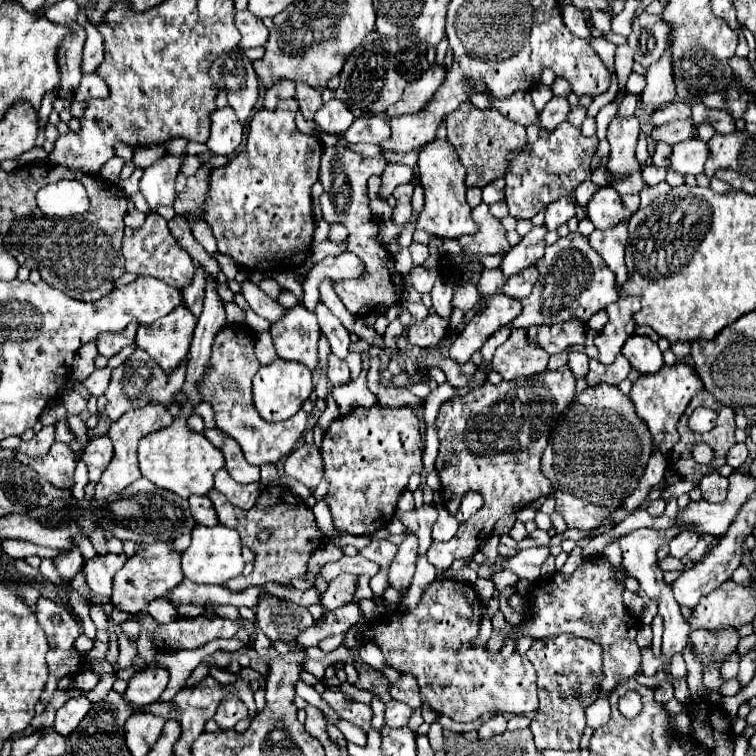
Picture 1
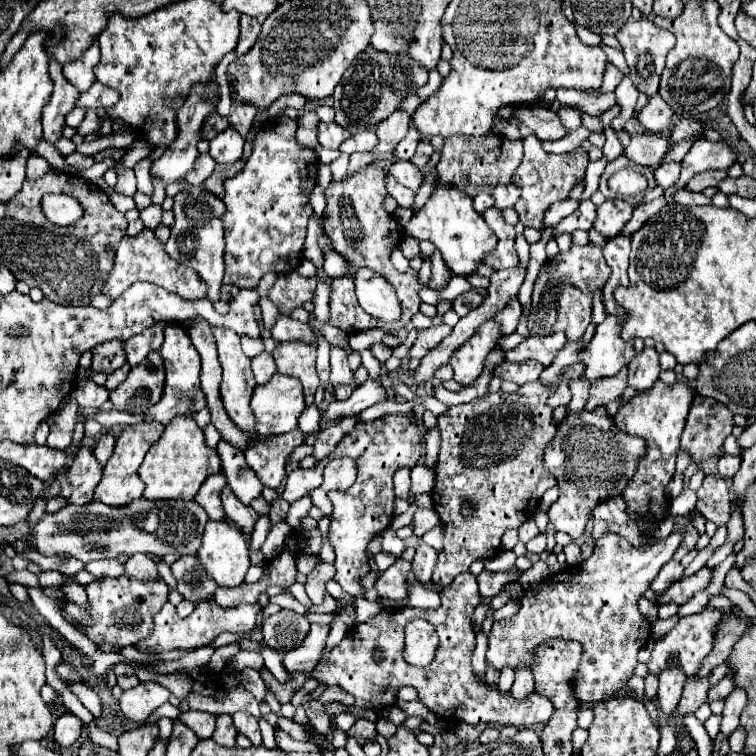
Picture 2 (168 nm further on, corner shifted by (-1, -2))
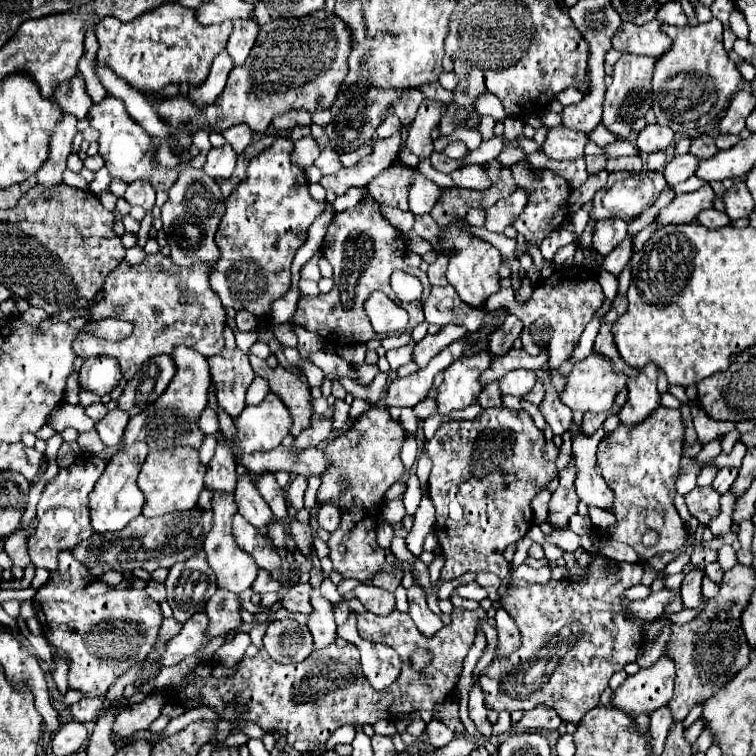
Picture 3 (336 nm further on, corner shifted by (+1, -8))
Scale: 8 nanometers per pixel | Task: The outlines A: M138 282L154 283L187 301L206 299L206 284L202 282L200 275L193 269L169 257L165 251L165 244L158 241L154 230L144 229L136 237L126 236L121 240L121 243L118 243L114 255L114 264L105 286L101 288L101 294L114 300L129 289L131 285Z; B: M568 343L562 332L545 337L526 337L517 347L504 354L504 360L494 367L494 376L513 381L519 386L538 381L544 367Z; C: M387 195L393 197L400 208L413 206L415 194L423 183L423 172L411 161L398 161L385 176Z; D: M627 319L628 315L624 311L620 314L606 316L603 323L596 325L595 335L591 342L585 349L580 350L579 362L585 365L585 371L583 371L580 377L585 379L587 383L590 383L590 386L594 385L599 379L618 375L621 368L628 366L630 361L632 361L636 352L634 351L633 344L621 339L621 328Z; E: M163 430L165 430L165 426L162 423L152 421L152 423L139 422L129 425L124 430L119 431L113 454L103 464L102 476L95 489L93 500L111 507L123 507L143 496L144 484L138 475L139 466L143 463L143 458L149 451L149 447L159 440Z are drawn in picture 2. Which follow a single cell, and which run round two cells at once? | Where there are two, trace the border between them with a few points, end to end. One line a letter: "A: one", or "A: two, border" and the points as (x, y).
A: one
B: two, border (503, 360), (520, 362), (533, 359), (544, 366)
C: two, border (388, 174), (400, 184), (415, 192)
D: one
E: one

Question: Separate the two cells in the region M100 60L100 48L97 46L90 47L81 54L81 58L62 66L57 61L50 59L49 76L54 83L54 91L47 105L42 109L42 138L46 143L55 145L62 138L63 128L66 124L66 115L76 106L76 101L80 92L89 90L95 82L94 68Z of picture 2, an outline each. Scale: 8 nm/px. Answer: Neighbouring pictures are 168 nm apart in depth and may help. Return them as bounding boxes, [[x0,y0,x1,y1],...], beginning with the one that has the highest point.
[[62,46,100,92],[42,59,80,145]]

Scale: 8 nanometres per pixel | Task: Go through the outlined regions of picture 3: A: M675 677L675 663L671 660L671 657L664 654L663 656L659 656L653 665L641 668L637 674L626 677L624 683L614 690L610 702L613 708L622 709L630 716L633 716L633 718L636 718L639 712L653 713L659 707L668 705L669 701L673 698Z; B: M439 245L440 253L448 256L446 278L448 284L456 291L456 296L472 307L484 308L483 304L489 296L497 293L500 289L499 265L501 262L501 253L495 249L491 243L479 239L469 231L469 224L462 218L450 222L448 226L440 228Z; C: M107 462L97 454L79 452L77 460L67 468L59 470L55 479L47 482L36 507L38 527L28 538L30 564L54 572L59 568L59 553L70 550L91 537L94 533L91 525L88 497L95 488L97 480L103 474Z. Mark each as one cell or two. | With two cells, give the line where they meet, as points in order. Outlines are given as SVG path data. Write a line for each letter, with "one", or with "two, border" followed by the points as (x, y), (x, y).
A: one
B: one
C: one

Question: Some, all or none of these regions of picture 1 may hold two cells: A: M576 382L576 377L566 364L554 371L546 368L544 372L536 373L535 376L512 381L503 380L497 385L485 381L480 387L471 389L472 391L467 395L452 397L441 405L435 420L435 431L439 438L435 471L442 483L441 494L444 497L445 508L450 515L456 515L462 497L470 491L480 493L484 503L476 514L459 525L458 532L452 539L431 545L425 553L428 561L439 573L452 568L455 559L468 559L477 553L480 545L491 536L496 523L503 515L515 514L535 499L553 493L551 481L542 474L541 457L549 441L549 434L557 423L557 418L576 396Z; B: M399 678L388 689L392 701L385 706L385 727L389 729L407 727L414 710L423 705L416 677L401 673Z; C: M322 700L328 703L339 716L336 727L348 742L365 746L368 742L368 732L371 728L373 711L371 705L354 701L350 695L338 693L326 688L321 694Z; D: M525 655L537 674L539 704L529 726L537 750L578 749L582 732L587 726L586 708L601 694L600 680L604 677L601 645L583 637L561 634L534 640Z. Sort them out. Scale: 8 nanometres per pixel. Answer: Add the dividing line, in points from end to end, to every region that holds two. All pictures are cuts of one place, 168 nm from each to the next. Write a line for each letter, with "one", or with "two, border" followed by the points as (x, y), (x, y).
A: one
B: two, border (392, 699), (395, 698), (415, 709)
C: two, border (339, 718), (341, 717), (355, 723), (367, 733)
D: one

